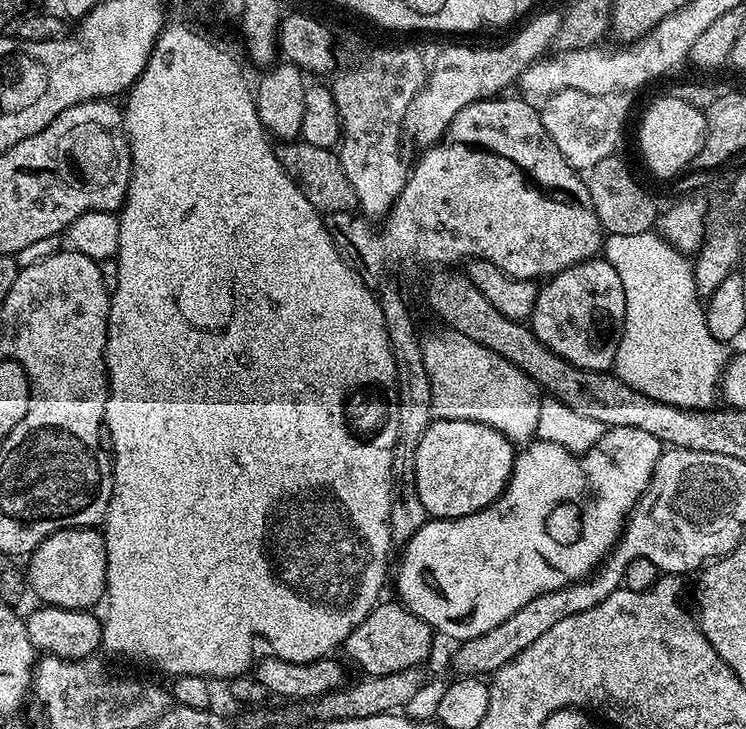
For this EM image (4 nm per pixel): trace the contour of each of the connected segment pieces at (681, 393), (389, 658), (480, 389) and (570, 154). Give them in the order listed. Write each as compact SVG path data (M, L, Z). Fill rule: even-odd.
M655 231L611 234L605 239L602 256L618 270L626 294L626 318L615 375L663 404L711 409L718 400L720 378L728 366L730 351L729 345L714 338L710 326L706 326L705 305L696 288L693 261Z
M381 602L344 639L342 652L361 668L364 676L385 676L423 665L423 660L432 652L432 639L434 633L430 625L422 622L422 618L418 618L409 608L399 602Z
M451 330L423 341L421 350L429 375L430 406L438 420L465 420L493 428L513 445L523 446L536 436L542 390L518 366L494 350Z
M558 90L543 101L540 108L542 126L546 126L546 134L550 134L554 146L562 150L562 158L566 158L570 167L577 170L593 168L602 162L602 158L617 151L620 120L608 104L611 103L605 97L582 94L582 90Z

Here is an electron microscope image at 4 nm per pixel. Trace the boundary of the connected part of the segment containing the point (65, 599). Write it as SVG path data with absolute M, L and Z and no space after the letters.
M63 528L47 538L37 546L27 557L26 579L27 587L32 592L36 591L36 596L41 605L53 604L59 608L69 608L70 610L95 609L96 603L105 599L108 591L108 579L106 570L106 542L104 541L103 531L96 528Z

